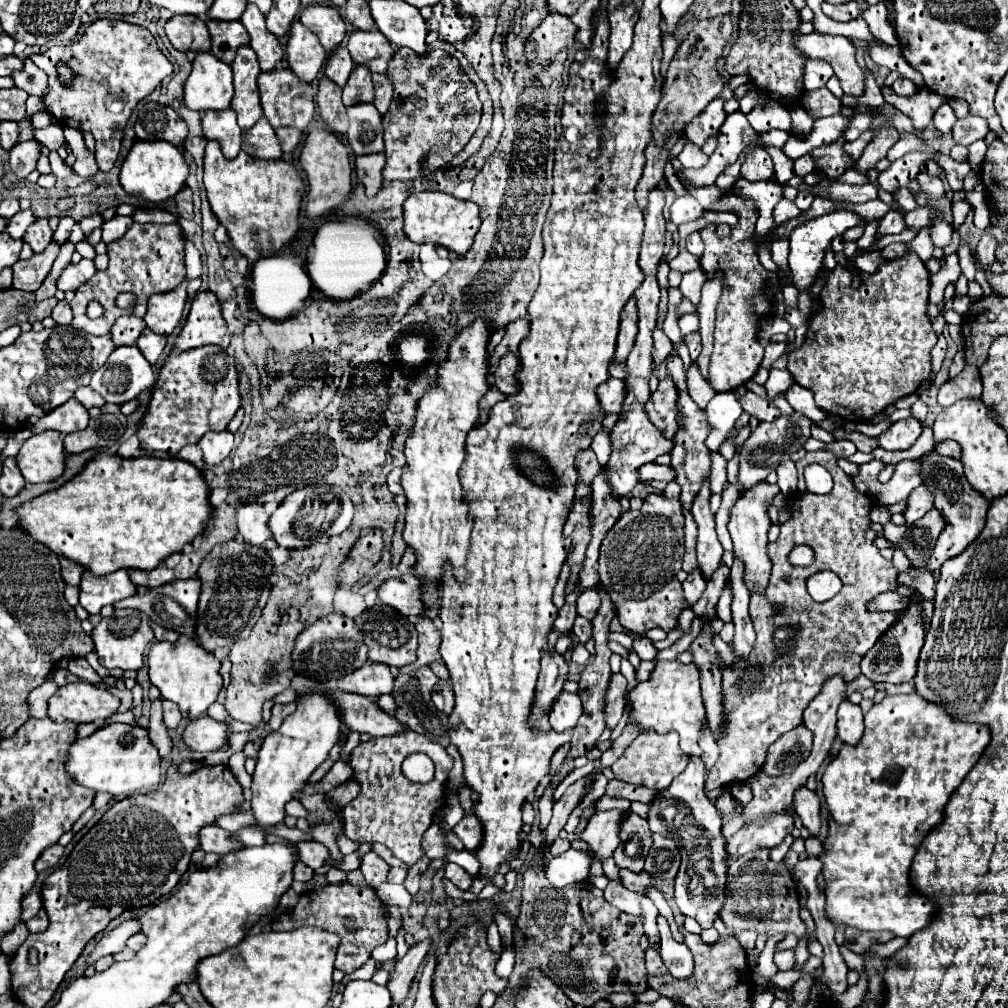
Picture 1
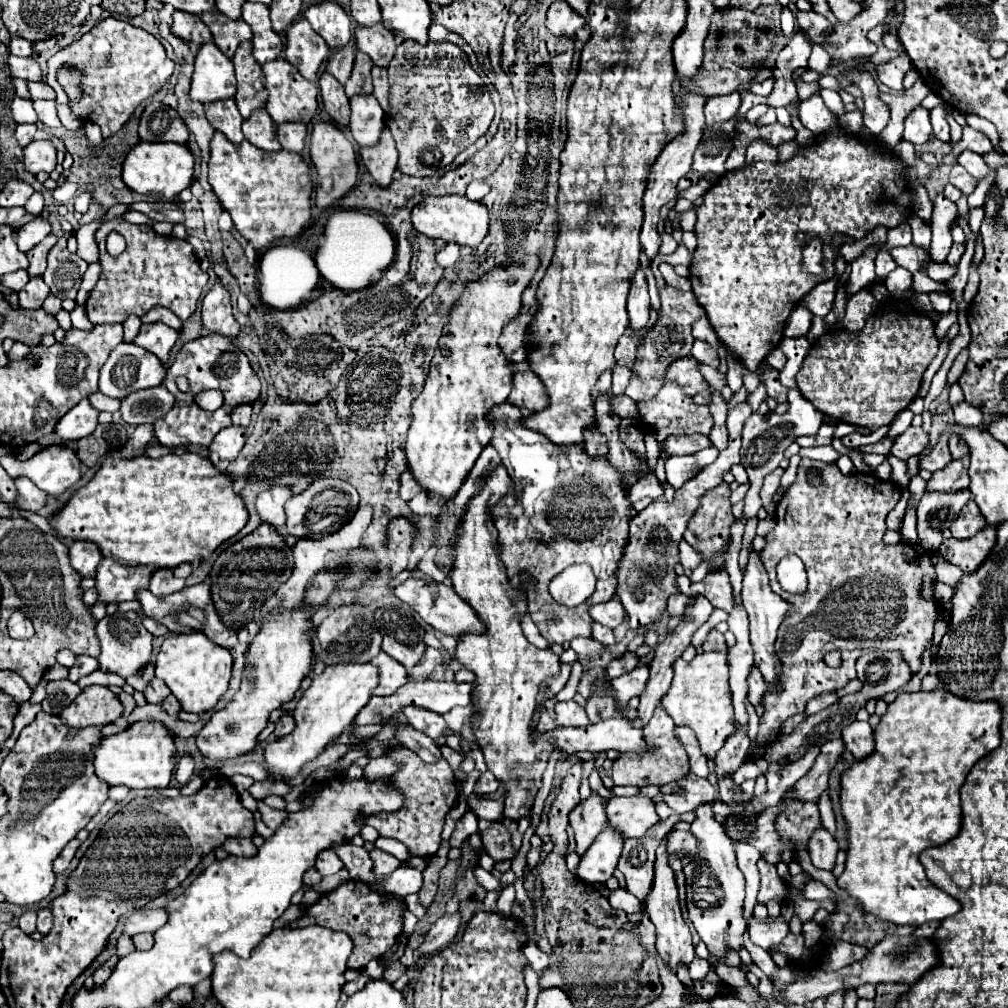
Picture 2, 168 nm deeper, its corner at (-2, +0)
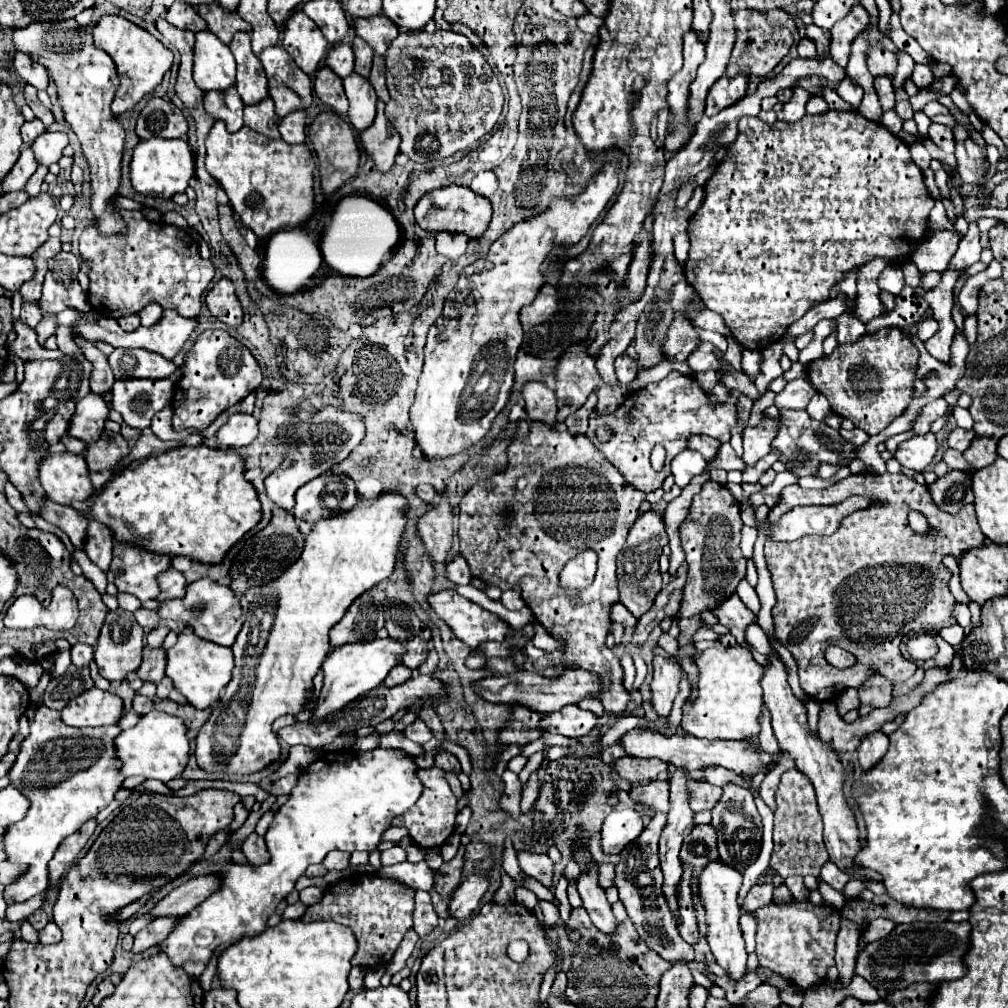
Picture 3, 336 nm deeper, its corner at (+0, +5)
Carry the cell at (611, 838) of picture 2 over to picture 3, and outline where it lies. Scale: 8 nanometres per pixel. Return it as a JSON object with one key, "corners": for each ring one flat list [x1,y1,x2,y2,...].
{"corners":[[617,808,613,810,603,824,603,852,607,854,619,854,629,842,633,842,633,838,637,838,641,834,641,830,645,828,645,820,643,816,633,810,633,808]]}

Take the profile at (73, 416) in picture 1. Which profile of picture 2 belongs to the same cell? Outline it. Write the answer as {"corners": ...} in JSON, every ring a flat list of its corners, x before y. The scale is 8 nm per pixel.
{"corners":[[81,399,59,423,55,425,55,435,59,435,65,441,77,441,81,437,87,437,97,427,97,415,99,411,89,405,87,399]]}

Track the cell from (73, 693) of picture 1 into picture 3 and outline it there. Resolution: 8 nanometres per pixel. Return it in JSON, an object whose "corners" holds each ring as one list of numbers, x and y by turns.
{"corners":[[91,688,69,706,61,710,61,718,67,726,109,726,117,724,123,716,123,700,113,692,103,692,99,688]]}

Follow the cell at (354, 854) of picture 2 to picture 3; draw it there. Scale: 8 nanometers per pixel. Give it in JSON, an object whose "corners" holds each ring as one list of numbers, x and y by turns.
{"corners":[[401,862,401,864,395,864,395,866,385,866,381,870,381,876,393,876,413,890,427,890,429,892,435,884,437,870,429,868,427,862,417,862,417,864]]}

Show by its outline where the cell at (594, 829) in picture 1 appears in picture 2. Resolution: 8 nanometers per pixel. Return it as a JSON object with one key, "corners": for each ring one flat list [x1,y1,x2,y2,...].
{"corners":[[613,797,607,807,607,825,613,831,619,831,625,839,643,837,645,831,659,821,655,813,655,803,649,797]]}

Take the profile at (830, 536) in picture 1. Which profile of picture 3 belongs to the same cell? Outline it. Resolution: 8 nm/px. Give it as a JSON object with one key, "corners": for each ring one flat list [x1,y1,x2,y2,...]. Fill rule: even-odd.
{"corners":[[851,474,845,480,825,490,803,490,801,486,793,484,781,492,781,500,775,508,771,508,769,516,783,516,785,512,789,512,799,504,837,504,843,498,855,494,877,498,881,500,881,504,875,504,867,510,847,516,841,522,841,528,829,538,805,536,797,542,771,542,771,540,765,542,765,558,777,594,777,604,775,604,777,612,773,606,777,638,781,644,787,646,787,650,793,654,795,662,799,664,799,678,801,678,803,692,819,702,831,700,833,694,837,698,845,688,863,686,871,674,881,674,891,682,901,682,911,678,917,666,905,660,899,652,899,644,903,636,917,632,921,628,939,632,941,628,957,624,953,616,953,608,957,602,949,592,951,570,943,566,943,558,953,556,957,562,961,562,965,552,981,546,985,540,977,524,973,504,967,504,957,514,947,514,935,506,927,486,913,482,905,474,883,474,883,476],[911,510,917,510,927,518,929,524,927,532,913,532,909,528,907,514],[829,644,837,644,849,650,857,658,857,664,847,670,837,670,831,664,827,664,825,648]]}

